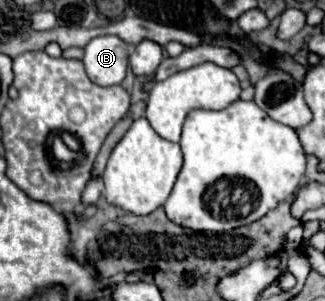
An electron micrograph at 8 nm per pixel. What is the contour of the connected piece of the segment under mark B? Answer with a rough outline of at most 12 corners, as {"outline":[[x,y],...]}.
{"outline":[[97,36],[85,46],[85,70],[99,86],[121,84],[127,44]]}

